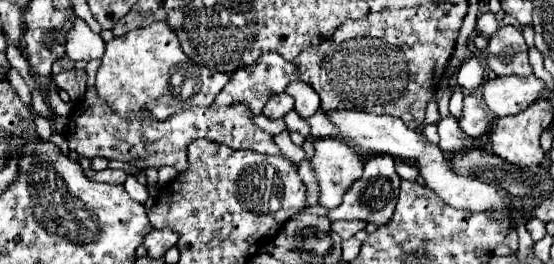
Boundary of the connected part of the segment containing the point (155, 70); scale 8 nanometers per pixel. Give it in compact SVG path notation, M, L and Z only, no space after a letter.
M158 22L150 24L150 28L132 30L106 44L102 66L96 76L96 92L120 118L134 120L142 118L142 112L148 112L154 120L166 120L178 108L212 106L214 96L226 82L226 74L194 64L182 52L178 38L168 24Z

